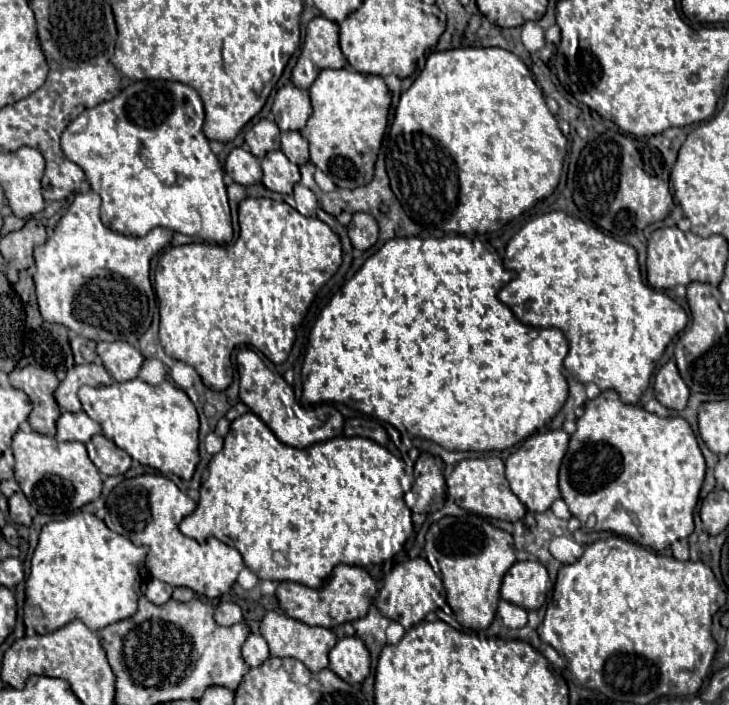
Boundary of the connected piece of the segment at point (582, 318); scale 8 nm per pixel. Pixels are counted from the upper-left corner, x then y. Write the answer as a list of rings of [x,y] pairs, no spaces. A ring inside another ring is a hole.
[[[553,211],[529,221],[507,245],[503,265],[517,273],[501,291],[499,299],[515,317],[529,327],[557,327],[569,341],[565,369],[581,383],[595,383],[601,391],[613,389],[621,401],[637,403],[649,385],[655,361],[667,343],[687,325],[687,313],[663,290],[649,286],[639,273],[637,251],[599,227]]]

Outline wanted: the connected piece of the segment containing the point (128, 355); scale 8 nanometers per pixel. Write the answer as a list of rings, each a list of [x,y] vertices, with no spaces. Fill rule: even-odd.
[[[125,341],[97,343],[97,355],[101,357],[103,367],[111,373],[111,377],[115,381],[135,379],[143,365],[141,351]]]

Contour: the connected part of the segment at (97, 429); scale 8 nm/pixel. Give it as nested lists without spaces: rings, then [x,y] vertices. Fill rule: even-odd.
[[[77,411],[77,413],[61,413],[61,417],[57,419],[57,441],[79,441],[79,443],[87,443],[91,441],[93,435],[101,433],[101,425],[93,419],[87,417],[85,411]]]

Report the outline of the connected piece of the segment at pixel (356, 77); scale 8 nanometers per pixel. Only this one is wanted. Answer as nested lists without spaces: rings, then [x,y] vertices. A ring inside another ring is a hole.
[[[323,69],[309,91],[313,113],[303,133],[309,141],[311,163],[331,177],[337,187],[355,189],[367,185],[373,179],[391,105],[383,77],[363,75],[353,69]]]

